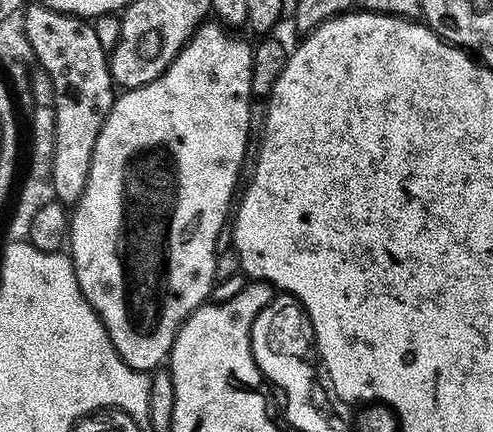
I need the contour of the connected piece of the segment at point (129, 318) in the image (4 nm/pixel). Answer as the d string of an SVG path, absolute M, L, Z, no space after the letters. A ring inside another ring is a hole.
M206 22L199 28L186 48L172 62L170 69L156 82L143 88L131 88L117 97L100 130L92 166L88 174L88 184L82 195L82 201L73 209L68 233L68 255L74 261L76 278L84 298L94 307L94 312L102 319L106 333L110 335L115 350L120 358L137 372L153 374L169 361L170 351L174 348L174 339L183 324L199 308L211 299L211 292L216 285L216 262L220 245L218 239L222 231L227 231L228 217L235 203L234 191L238 188L238 175L242 172L242 163L246 160L246 143L250 140L250 100L255 99L252 86L254 73L255 49L249 48L238 34L231 34L221 23Z

